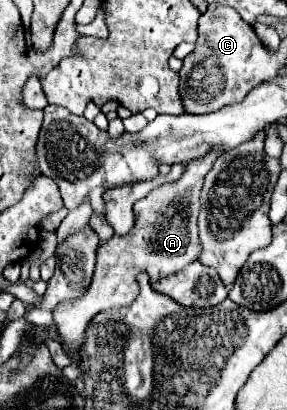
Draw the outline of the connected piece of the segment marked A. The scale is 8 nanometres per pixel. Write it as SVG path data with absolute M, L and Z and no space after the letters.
M213 147L203 157L187 161L183 175L173 181L153 189L147 197L135 201L135 227L127 235L113 235L109 241L101 241L97 249L97 265L87 293L75 301L61 301L53 311L53 325L61 339L65 353L71 357L75 365L81 363L81 347L85 343L87 323L105 309L115 309L129 305L139 287L135 283L135 275L139 271L147 273L151 279L161 279L163 275L171 275L171 271L183 269L187 263L193 263L199 257L199 233L197 233L197 215L199 215L199 193L203 187L203 179L223 153L223 147Z

